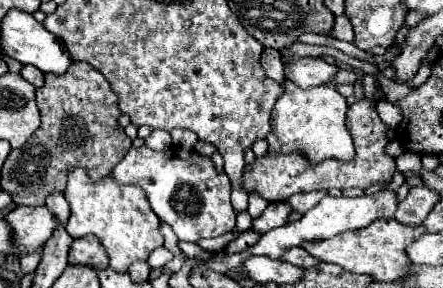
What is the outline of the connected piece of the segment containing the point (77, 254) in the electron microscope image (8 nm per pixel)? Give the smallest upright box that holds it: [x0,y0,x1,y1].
[69,234,109,270]

